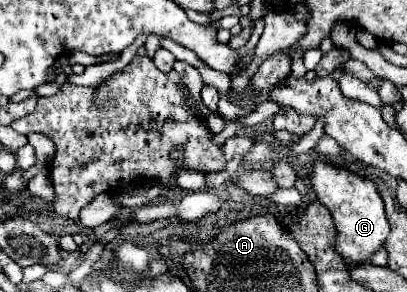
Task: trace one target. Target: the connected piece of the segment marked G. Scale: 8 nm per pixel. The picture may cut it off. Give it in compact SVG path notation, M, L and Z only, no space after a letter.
M315 159L311 169L311 189L333 215L337 229L333 247L335 251L339 251L339 255L345 257L349 265L365 263L377 249L381 249L385 237L389 235L389 223L385 219L383 199L379 197L375 185L369 179L351 173L349 169L335 167L325 159Z

